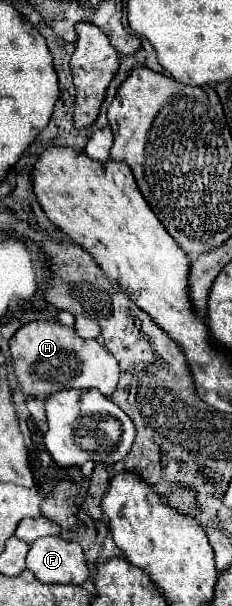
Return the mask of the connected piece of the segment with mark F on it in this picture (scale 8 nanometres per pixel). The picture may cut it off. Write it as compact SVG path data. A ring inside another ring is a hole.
M41 537L31 543L27 569L33 571L43 583L83 585L89 579L81 545L61 537Z

